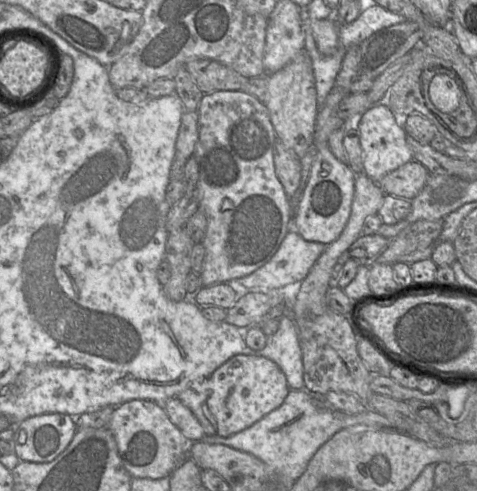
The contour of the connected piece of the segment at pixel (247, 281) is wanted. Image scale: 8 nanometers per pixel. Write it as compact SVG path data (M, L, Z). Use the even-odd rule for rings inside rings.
M289 232L267 263L236 281L247 288L265 290L302 282L325 247L324 244L304 240L297 232Z

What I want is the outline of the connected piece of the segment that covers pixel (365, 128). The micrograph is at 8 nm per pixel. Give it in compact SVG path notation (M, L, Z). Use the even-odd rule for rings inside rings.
M376 103L358 119L356 129L363 150L363 173L378 183L386 174L413 160L401 119L385 104Z

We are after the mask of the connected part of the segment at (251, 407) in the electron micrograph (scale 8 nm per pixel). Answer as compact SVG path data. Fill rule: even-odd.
M236 355L210 376L180 391L176 397L187 406L207 436L227 437L249 428L278 408L290 388L283 371L272 360L256 355Z

